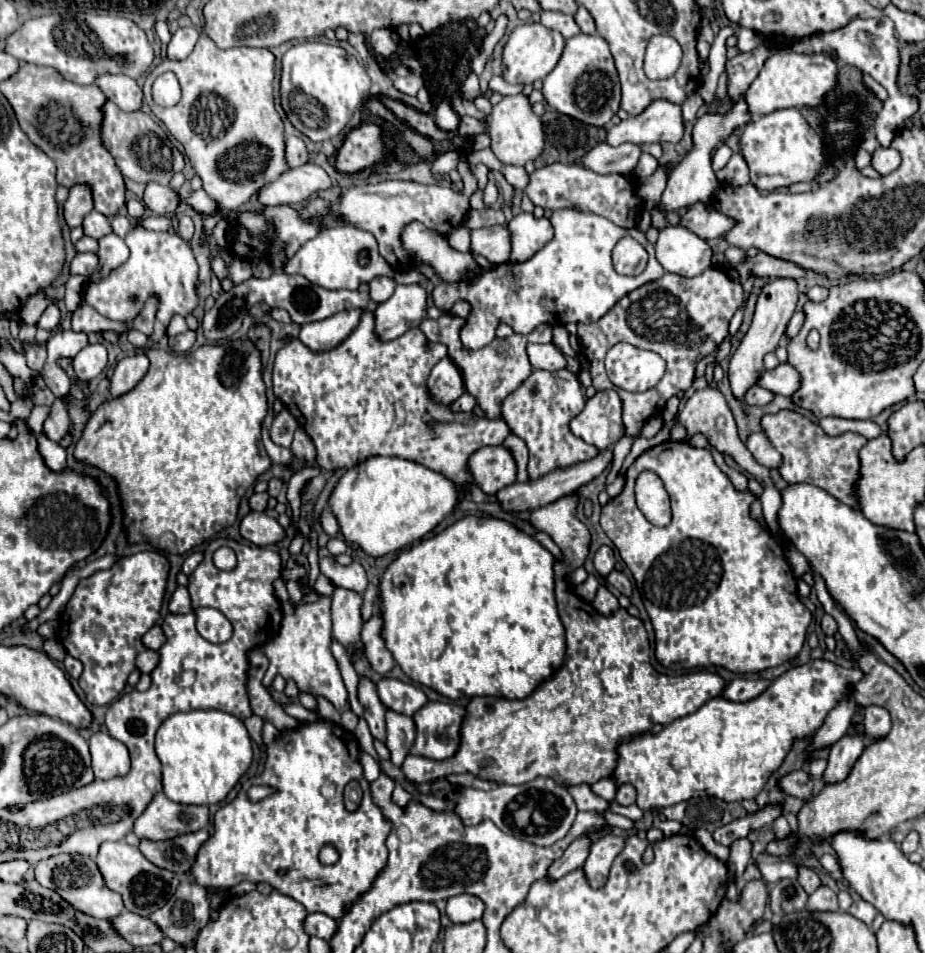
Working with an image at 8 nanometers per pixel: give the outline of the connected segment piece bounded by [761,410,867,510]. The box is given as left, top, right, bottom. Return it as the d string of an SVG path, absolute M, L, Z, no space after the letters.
M779 410L777 414L767 414L761 420L763 432L769 436L771 444L783 454L783 464L779 468L783 480L789 484L813 484L841 500L843 504L859 510L859 500L855 484L859 480L859 450L867 444L867 438L855 432L845 432L839 436L829 436L823 428L811 422L807 416L793 410Z

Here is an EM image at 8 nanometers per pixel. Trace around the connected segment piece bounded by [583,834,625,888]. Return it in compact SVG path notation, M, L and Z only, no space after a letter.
M607 834L591 846L591 854L583 864L591 886L599 888L605 884L609 868L611 868L613 860L621 854L623 846L625 846L625 838L615 836L615 834Z

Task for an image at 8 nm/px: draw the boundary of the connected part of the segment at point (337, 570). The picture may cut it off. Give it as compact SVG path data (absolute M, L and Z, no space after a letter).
M325 556L319 558L319 570L321 574L325 574L337 588L347 588L347 590L355 590L359 594L365 592L367 588L367 576L361 564L353 562L349 566L341 566L335 562L333 556Z

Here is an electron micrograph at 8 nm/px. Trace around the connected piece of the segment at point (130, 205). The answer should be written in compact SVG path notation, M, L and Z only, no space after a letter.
M131 198L131 200L127 202L127 212L129 212L129 216L131 216L133 220L139 220L139 218L143 218L143 214L145 214L145 206L143 206L141 200Z

